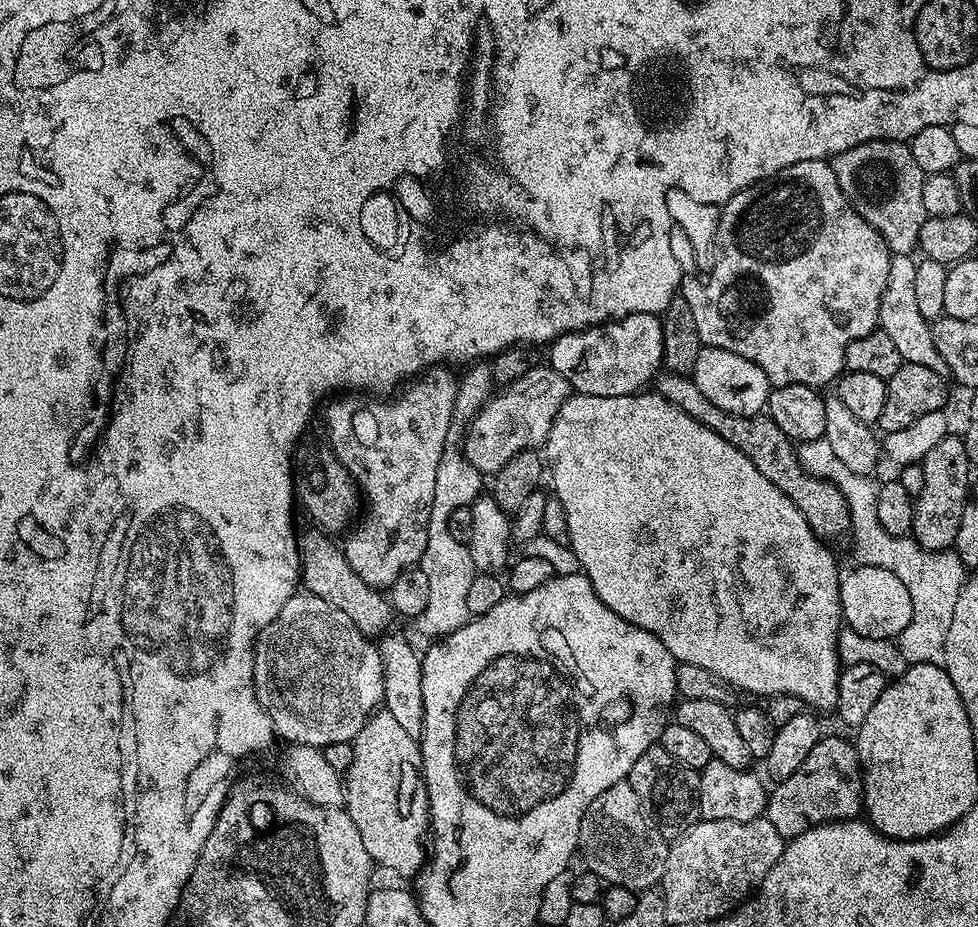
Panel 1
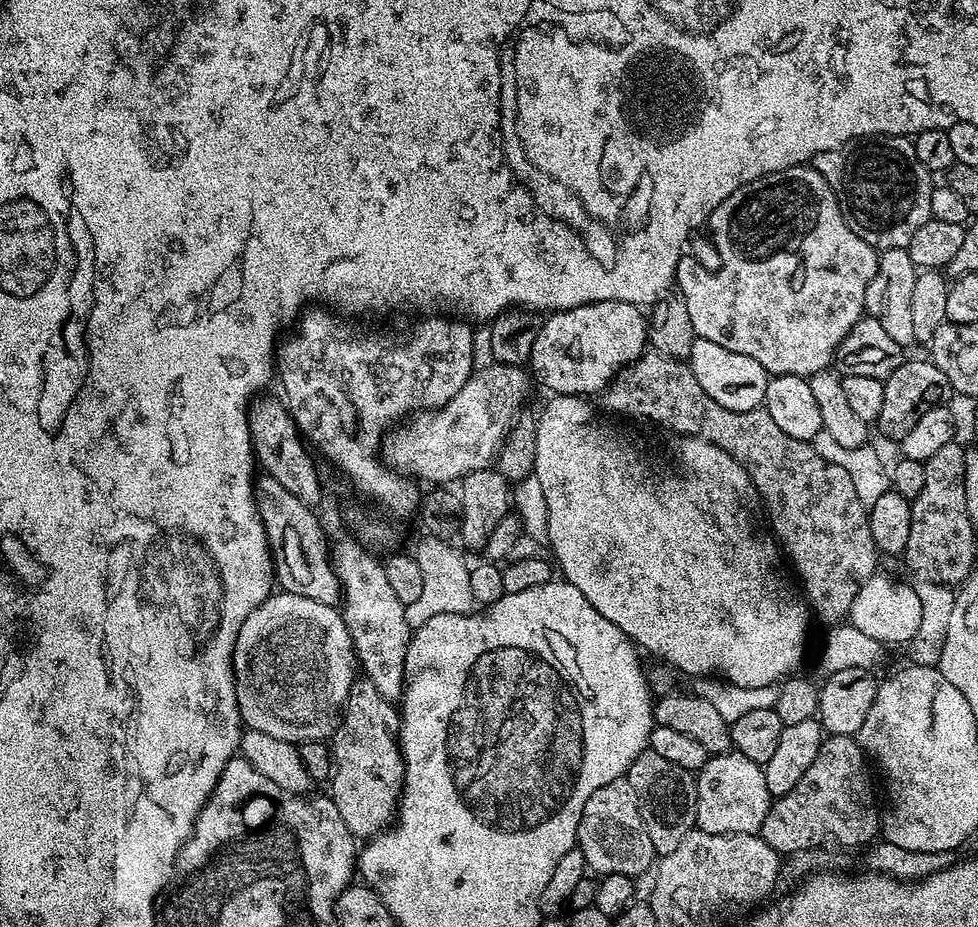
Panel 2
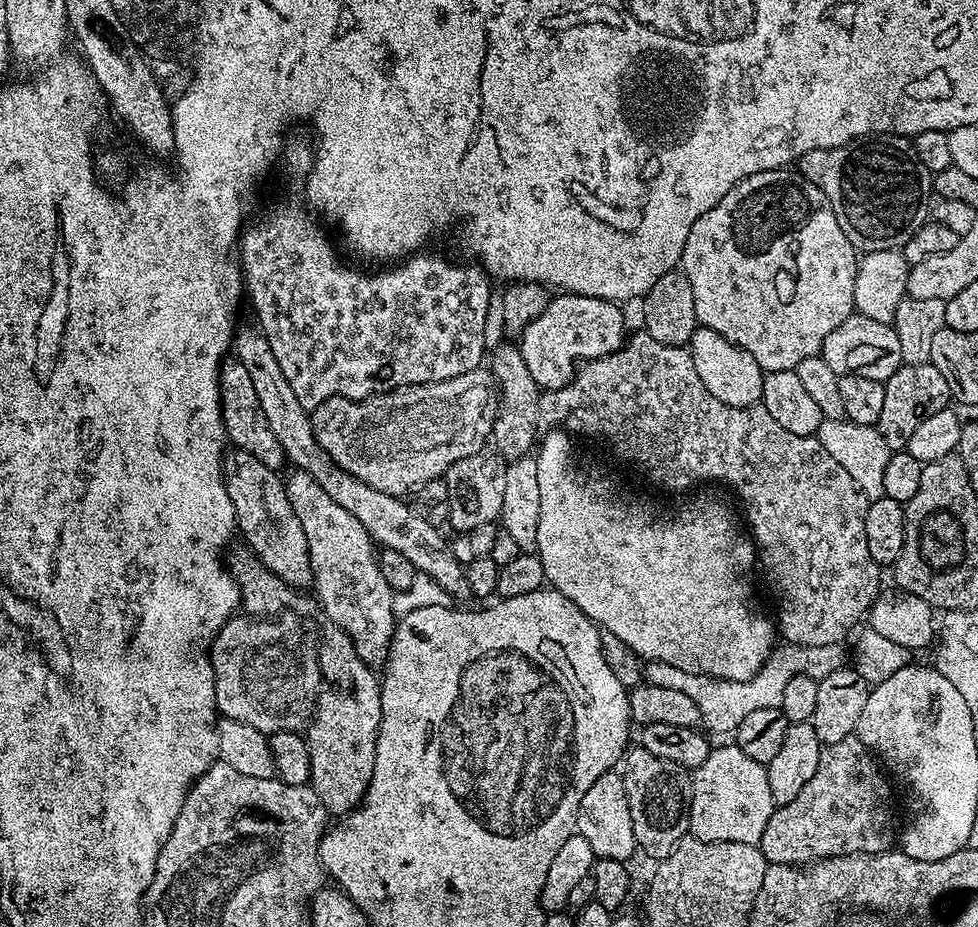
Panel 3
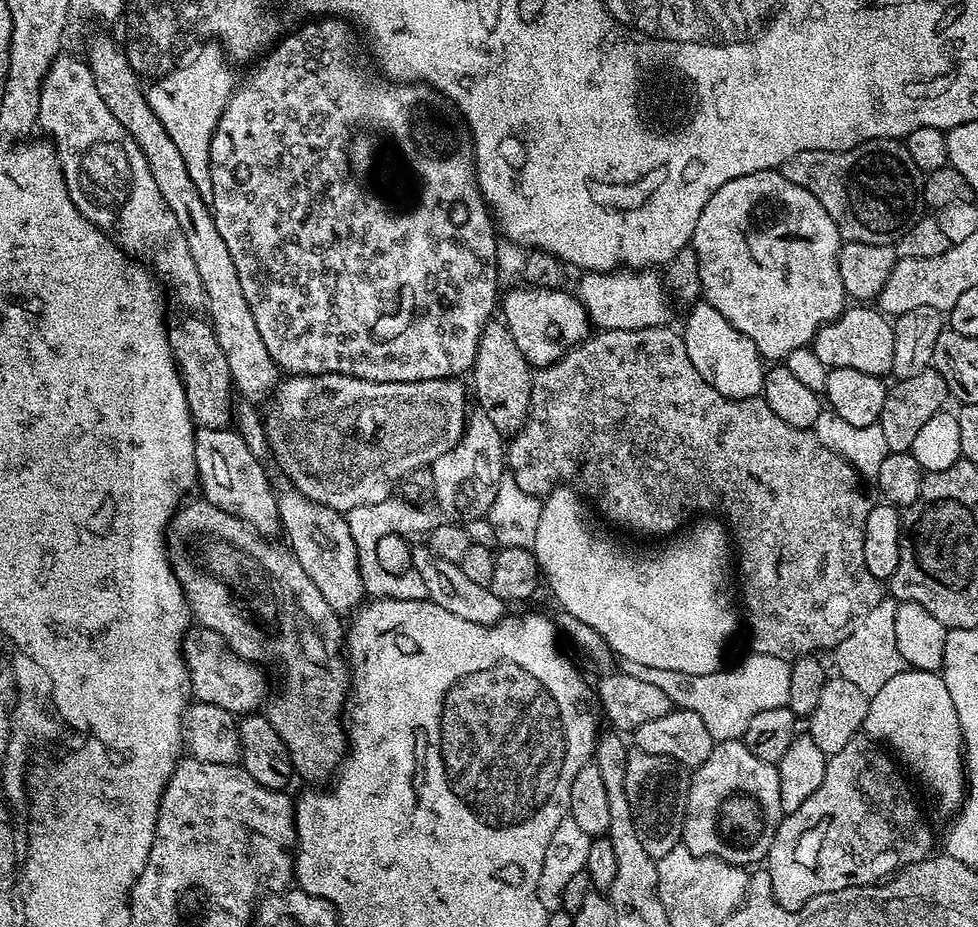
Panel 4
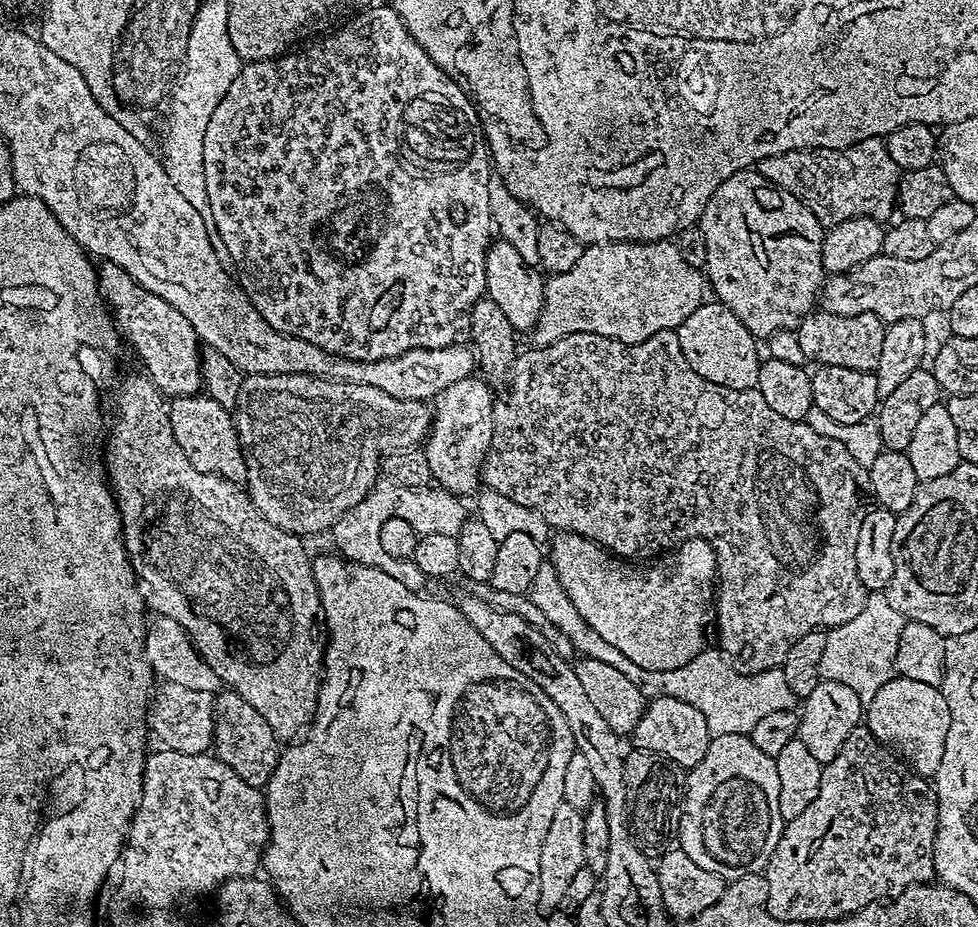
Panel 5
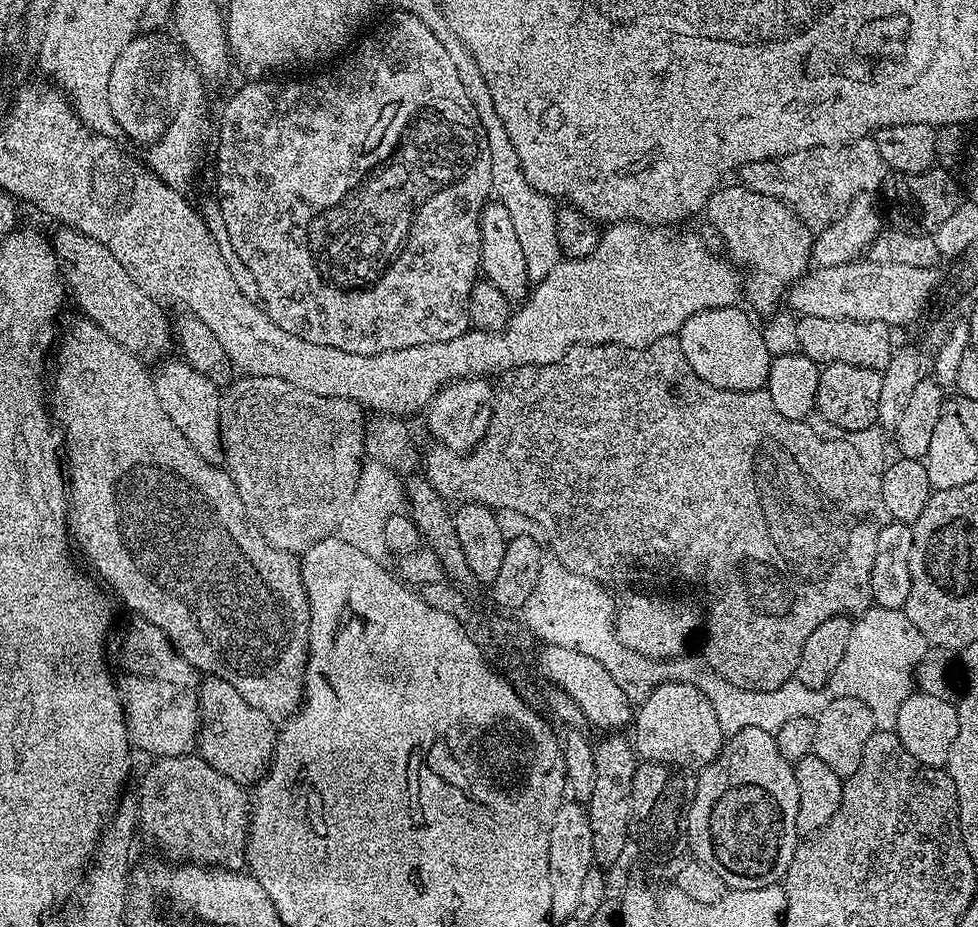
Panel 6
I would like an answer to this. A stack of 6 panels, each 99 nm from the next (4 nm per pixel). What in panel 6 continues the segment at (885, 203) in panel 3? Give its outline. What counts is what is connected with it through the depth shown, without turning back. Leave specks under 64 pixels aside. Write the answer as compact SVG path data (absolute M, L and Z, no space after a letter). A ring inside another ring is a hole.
M865 138L843 146L807 148L769 160L746 162L738 170L739 176L743 187L782 201L805 226L819 230L834 223L854 197L875 193L886 179L886 169L875 141Z

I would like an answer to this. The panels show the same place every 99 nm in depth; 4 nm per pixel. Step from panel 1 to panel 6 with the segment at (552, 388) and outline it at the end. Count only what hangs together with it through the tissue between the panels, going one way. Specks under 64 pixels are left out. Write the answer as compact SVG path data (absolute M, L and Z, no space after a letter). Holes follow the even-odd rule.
M245 375L240 379L227 385L226 391L220 398L220 446L223 463L226 465L226 471L232 477L234 486L238 490L238 498L242 498L244 511L248 519L259 528L260 533L266 538L266 542L270 542L270 546L274 546L283 552L303 554L308 551L310 546L314 546L318 542L322 542L327 536L333 535L334 516L332 520L332 512L336 514L345 509L356 490L362 461L366 456L366 449L364 447L366 435L366 424L364 428L365 409L354 400L326 398L318 394L310 394L282 378Z

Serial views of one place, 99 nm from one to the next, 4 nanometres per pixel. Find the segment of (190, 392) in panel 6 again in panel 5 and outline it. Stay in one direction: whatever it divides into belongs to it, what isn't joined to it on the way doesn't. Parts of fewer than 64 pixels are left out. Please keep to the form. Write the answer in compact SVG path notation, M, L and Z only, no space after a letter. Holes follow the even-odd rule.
M207 394L175 397L167 409L168 424L174 438L197 470L233 482L243 481L247 477L248 461L244 449L240 447L240 435L236 433L236 422L229 409L218 406L218 402Z

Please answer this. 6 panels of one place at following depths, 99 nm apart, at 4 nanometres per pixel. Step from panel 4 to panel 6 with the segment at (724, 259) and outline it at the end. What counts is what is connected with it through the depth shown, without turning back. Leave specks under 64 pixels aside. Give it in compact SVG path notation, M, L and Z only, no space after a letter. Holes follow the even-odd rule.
M743 186L724 187L717 187L708 198L707 223L718 230L722 238L722 248L725 248L723 251L730 257L731 263L736 266L744 264L743 295L748 295L749 302L758 311L764 312L763 314L771 313L779 300L781 303L788 289L809 271L813 263L813 229L805 226L792 213L791 208L787 208L780 200L763 196Z

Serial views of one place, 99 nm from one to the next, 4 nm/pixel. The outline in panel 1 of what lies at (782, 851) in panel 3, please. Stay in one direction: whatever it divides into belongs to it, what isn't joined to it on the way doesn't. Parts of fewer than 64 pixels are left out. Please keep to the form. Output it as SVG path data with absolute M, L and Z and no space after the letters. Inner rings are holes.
M821 735L814 750L810 750L810 755L802 761L802 766L775 787L768 793L766 819L782 837L797 836L833 820L859 817L864 806L864 773L860 770L855 743L840 736Z

